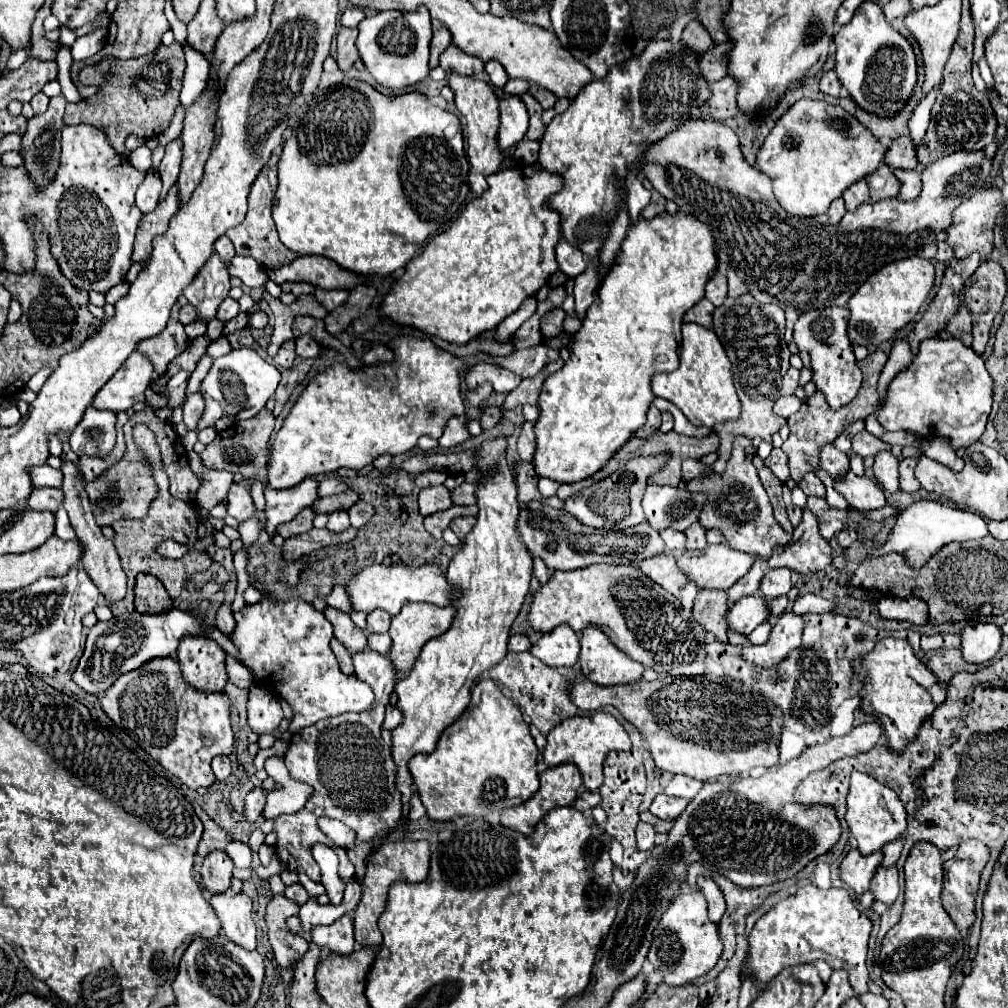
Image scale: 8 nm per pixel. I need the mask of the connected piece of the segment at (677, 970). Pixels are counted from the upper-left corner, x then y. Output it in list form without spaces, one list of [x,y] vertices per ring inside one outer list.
[[[700,891],[692,895],[678,895],[674,897],[672,905],[660,919],[654,941],[648,951],[648,961],[654,965],[656,971],[662,973],[666,985],[686,985],[694,979],[706,975],[722,953],[722,941],[718,937],[718,927],[706,915],[706,899]]]

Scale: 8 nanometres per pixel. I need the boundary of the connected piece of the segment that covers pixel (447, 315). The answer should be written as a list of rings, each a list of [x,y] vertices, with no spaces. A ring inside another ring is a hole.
[[[532,163],[492,173],[486,181],[488,189],[466,205],[450,229],[436,235],[424,251],[406,265],[406,273],[392,285],[392,291],[382,303],[382,315],[436,335],[448,343],[464,345],[478,333],[494,329],[504,317],[514,313],[526,297],[536,295],[536,291],[558,271],[554,247],[562,237],[560,213],[550,209],[546,201],[564,187],[562,177]]]

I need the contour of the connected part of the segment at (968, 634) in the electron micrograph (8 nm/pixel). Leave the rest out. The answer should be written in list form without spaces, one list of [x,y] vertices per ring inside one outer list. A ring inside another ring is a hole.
[[[972,623],[962,631],[962,657],[968,663],[986,663],[1000,649],[1000,629],[994,623]]]

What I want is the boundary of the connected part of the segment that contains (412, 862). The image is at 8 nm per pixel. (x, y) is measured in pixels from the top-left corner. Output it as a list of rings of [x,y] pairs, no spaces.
[[[403,839],[386,841],[378,846],[366,865],[366,873],[362,879],[362,899],[356,907],[356,917],[354,917],[356,941],[360,945],[378,947],[382,943],[382,933],[380,933],[376,923],[378,923],[378,917],[382,915],[382,911],[386,909],[388,887],[396,881],[406,881],[406,883],[424,881],[428,875],[428,863],[430,863],[430,843],[428,841]]]

